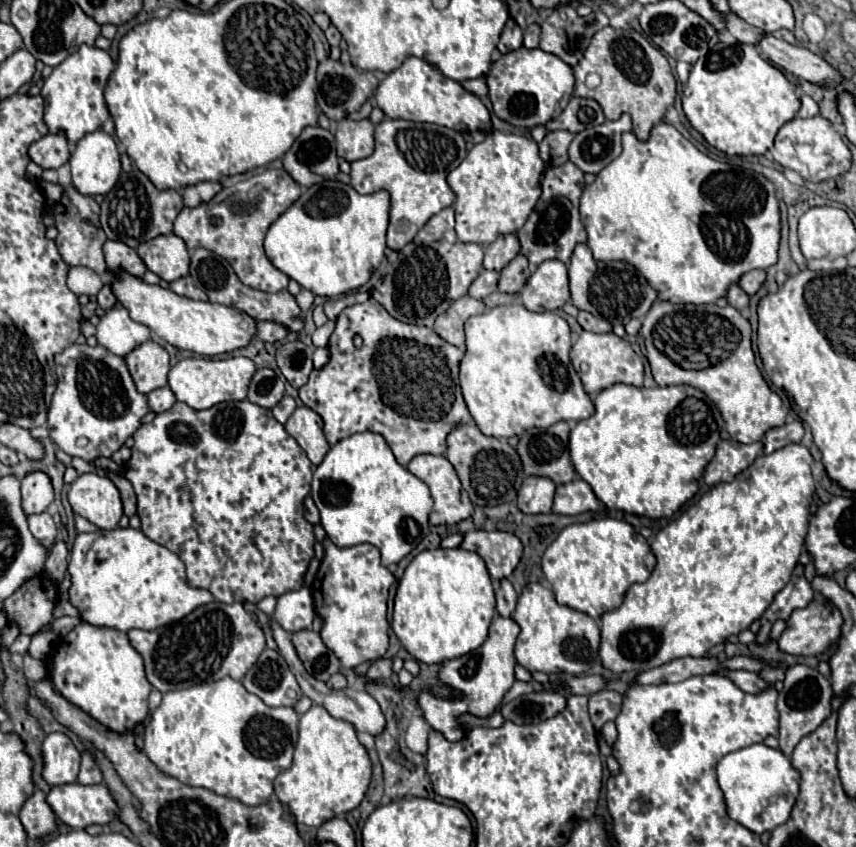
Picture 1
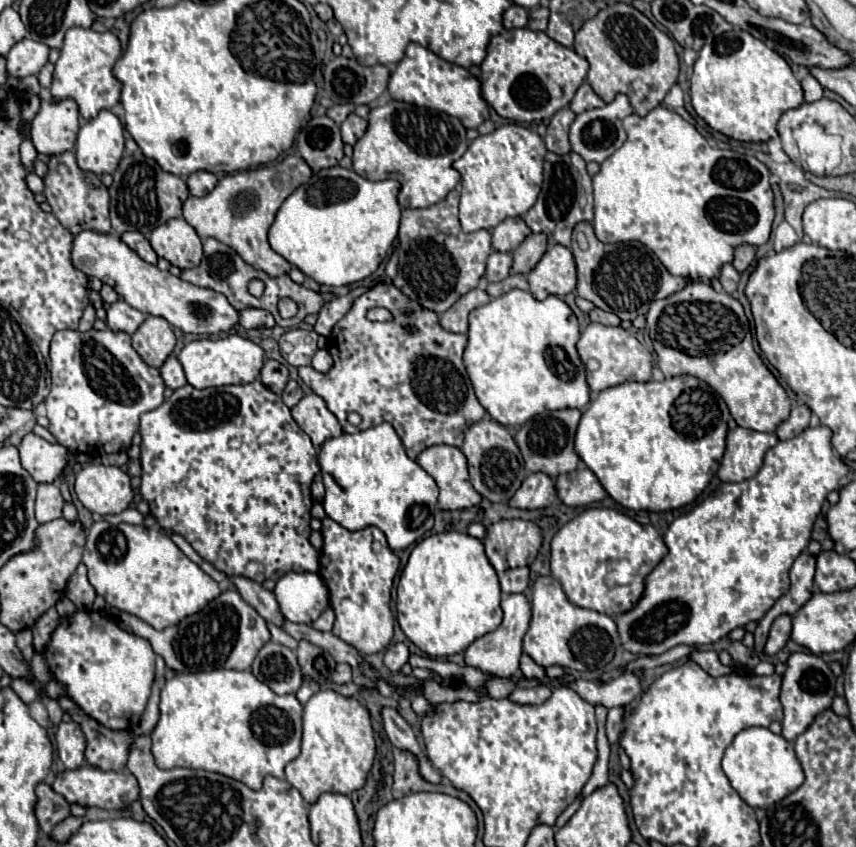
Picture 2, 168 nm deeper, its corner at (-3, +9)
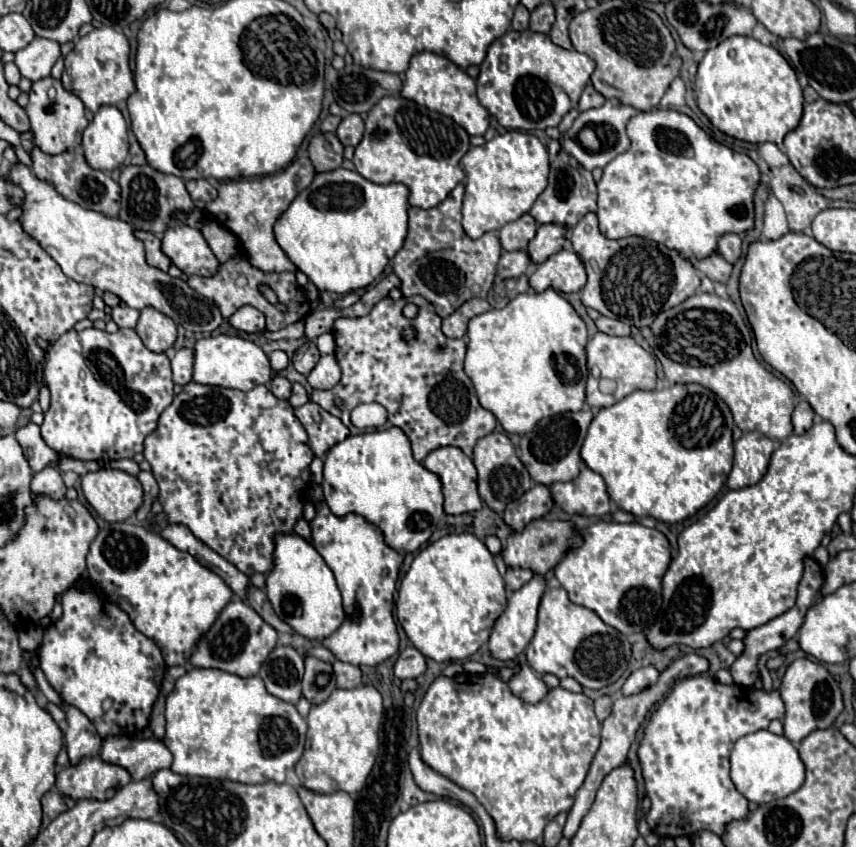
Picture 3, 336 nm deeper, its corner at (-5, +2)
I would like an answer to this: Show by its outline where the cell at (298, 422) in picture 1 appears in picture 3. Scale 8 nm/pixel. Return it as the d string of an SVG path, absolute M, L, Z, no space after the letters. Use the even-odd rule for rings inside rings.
M308 401L302 407L296 407L294 415L306 429L306 433L310 437L310 447L312 447L314 455L320 459L324 459L324 455L330 447L334 447L336 443L344 441L350 435L348 427L340 419L336 419L334 415L324 411L314 401Z

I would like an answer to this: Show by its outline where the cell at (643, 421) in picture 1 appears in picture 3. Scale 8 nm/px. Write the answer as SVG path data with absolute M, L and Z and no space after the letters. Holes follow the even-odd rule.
M696 383L672 385L660 391L634 391L594 415L580 455L584 463L604 479L610 499L620 509L636 517L654 517L664 523L678 523L692 517L716 497L732 469L734 421L728 405L718 395L712 395L710 389ZM710 419L712 437L708 437Z

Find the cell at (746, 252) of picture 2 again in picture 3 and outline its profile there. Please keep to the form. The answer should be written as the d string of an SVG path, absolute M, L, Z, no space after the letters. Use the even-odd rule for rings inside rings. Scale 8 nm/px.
M722 235L720 243L718 243L718 253L728 261L728 263L736 263L742 255L742 241L738 235Z

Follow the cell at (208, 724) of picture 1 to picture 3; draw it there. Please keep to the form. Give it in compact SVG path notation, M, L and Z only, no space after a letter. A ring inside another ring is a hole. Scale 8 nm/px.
M188 669L166 697L166 735L164 745L170 749L174 763L172 771L186 777L230 779L238 783L284 783L286 773L298 763L306 741L306 719L292 703L270 695L264 681L254 677L238 677L220 669Z

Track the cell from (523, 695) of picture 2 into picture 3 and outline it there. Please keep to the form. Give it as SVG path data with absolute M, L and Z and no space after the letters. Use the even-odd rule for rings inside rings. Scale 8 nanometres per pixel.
M522 661L522 671L510 679L510 691L526 703L538 703L548 695L548 687L542 683L542 677L534 673L526 661Z

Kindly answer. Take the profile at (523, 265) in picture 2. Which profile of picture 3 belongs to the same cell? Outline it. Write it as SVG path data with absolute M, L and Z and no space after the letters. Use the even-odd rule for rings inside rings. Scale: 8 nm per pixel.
M544 225L538 227L536 237L528 243L528 255L534 265L544 263L548 257L558 253L562 249L562 243L566 239L566 229L556 227L556 225Z

